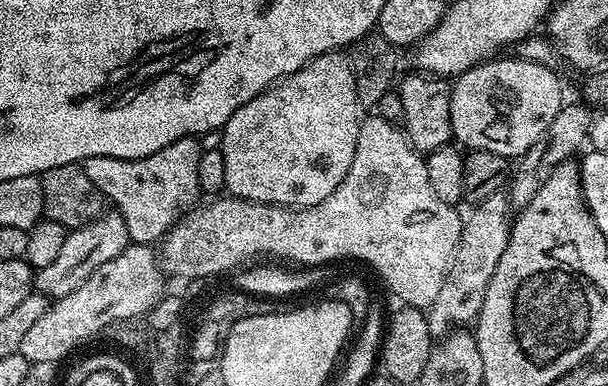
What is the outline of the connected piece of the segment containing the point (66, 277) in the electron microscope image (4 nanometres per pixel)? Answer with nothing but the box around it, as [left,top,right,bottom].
[36,211,131,299]

